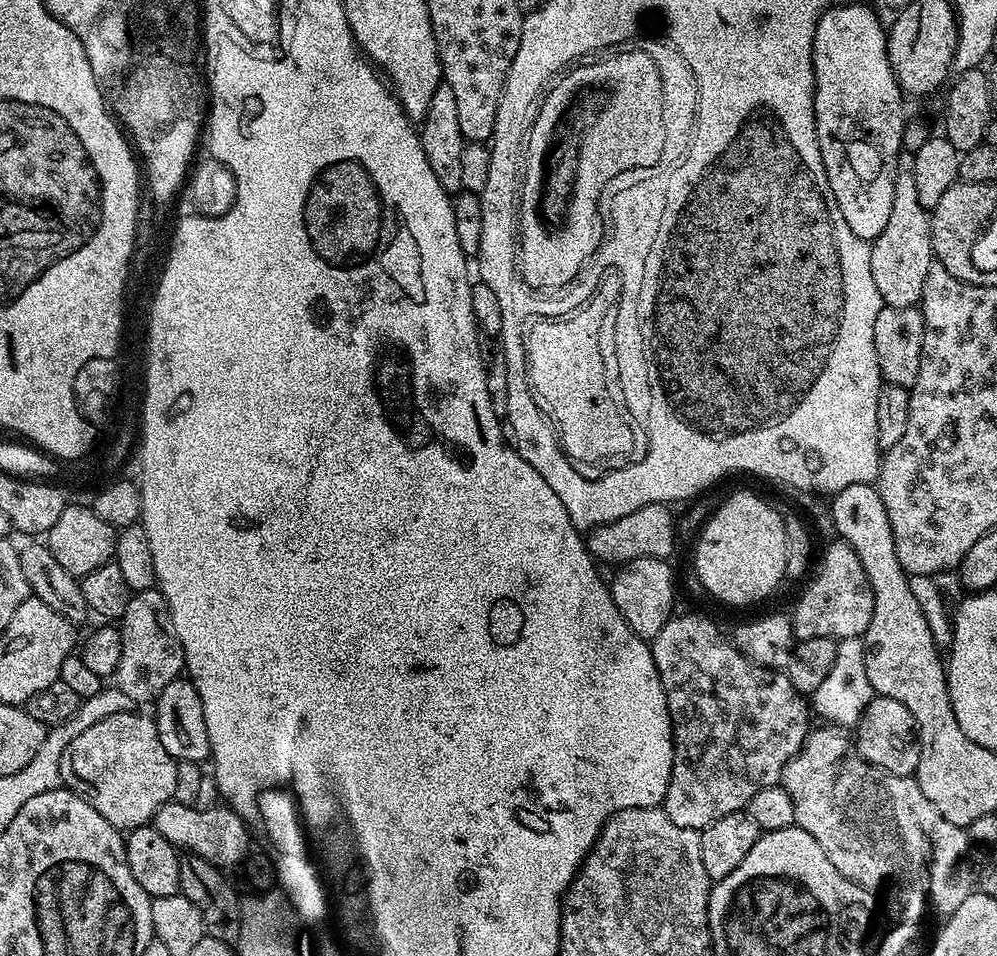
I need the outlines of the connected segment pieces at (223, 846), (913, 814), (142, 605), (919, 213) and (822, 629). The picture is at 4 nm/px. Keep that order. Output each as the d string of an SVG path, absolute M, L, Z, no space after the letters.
M169 802L160 807L154 817L154 827L177 850L193 852L221 870L243 865L249 851L250 829L244 819L227 806L200 807Z
M832 726L820 727L824 728L813 727L809 731L808 736L804 739L804 744L800 747L799 754L790 758L790 762L784 767L782 787L790 794L790 802L794 802L795 827L806 830L806 834L810 834L814 838L814 842L818 842L818 846L822 846L822 850L826 850L826 858L830 858L830 862L834 862L834 870L838 870L838 874L850 878L858 886L862 886L868 892L879 897L883 907L884 904L888 907L889 914L894 918L893 921L920 922L920 919L927 912L937 912L940 918L946 918L950 914L954 914L954 910L958 910L958 905L974 891L974 872L972 876L971 870L968 869L970 849L968 847L967 831L954 826L954 822L946 822L946 818L942 818L942 814L938 814L938 810L934 810L934 802L930 802L930 798L926 798L926 794L922 794L915 778L912 776L895 776L886 770L867 764L860 757L859 752L856 751L855 743L849 737L848 740L844 737L847 735L843 731Z
M156 588L132 595L124 615L119 617L118 627L122 638L122 658L118 658L118 670L114 686L130 697L133 705L151 705L185 671L184 651L174 634L168 604Z
M911 171L899 173L894 182L894 206L890 206L890 219L886 222L886 230L871 241L870 274L874 274L874 286L878 286L878 294L885 305L890 308L910 308L919 305L922 286L926 286L926 274L934 262L932 255L932 239L930 238L930 212L918 202L918 189L914 187Z
M835 543L825 550L820 560L820 573L807 581L808 589L801 594L796 613L791 613L797 641L829 636L831 640L839 642L851 636L863 637L870 626L874 594L868 576L862 570L862 562L858 562L858 554L854 554L849 544Z

